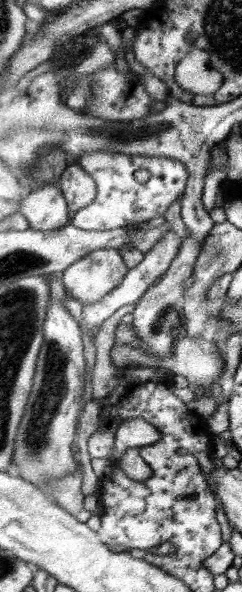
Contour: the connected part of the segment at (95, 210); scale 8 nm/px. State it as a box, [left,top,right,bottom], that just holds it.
[70,152,188,230]

